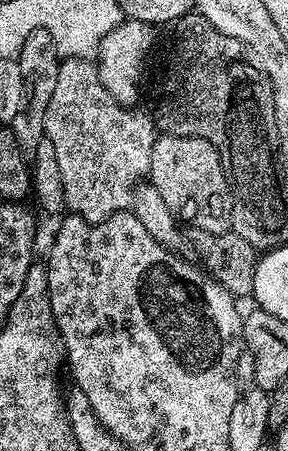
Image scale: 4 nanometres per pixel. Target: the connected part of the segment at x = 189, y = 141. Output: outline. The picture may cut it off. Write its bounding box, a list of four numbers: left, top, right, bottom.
[149,136,231,234]

